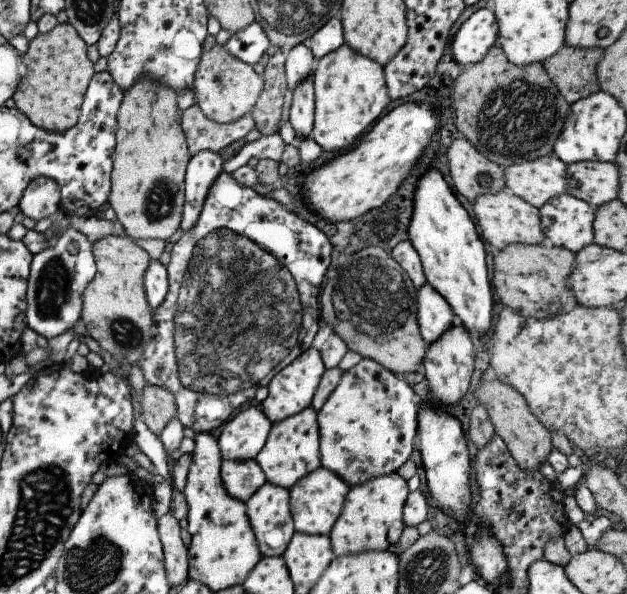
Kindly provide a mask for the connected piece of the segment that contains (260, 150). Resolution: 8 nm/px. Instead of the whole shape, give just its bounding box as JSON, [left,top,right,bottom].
[222,133,285,173]

